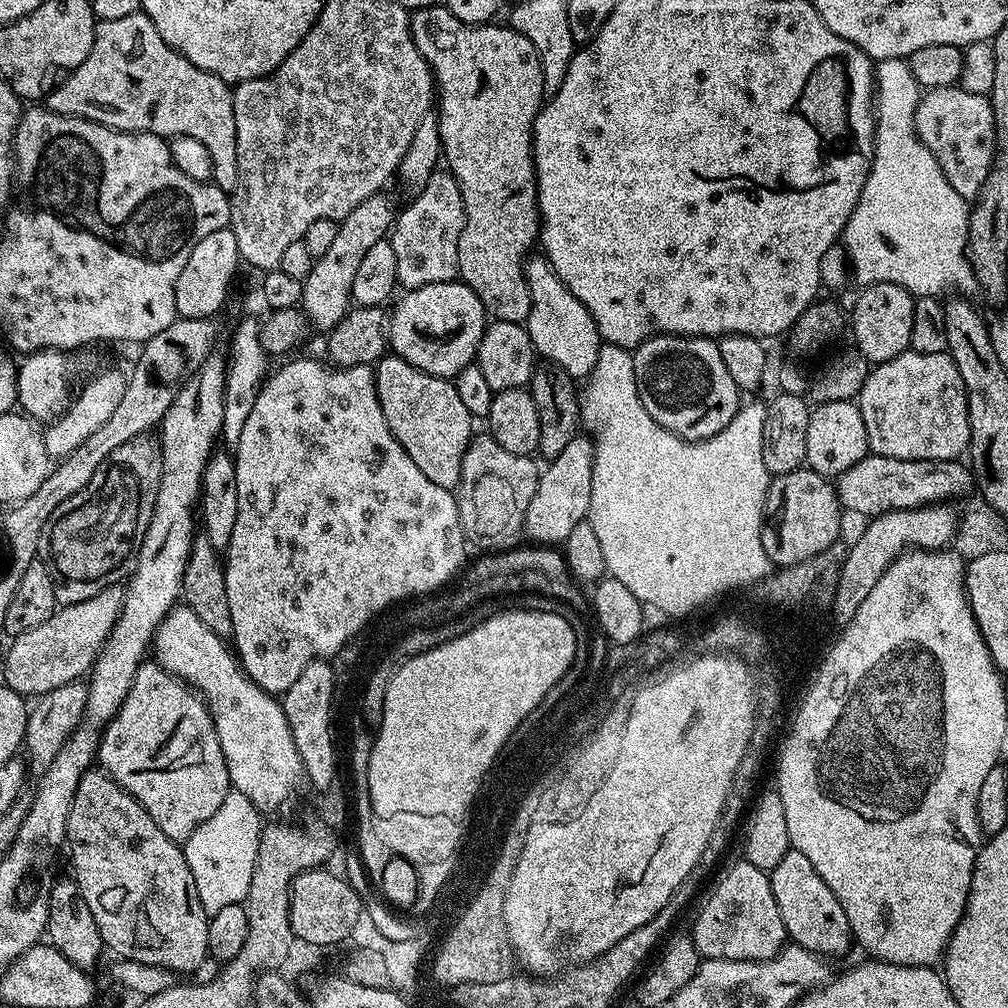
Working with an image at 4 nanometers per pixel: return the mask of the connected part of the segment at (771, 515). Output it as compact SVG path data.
M801 466L790 474L771 477L768 493L764 495L764 521L762 522L762 546L773 565L791 570L803 560L812 560L820 552L825 552L840 537L840 515L842 509L836 493L835 483L829 477L818 474L813 468Z

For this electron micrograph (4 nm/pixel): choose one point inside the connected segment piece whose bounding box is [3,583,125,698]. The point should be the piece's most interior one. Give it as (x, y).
(63, 648)

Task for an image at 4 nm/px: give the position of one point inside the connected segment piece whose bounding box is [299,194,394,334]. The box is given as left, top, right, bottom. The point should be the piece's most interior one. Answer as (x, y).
(327, 295)

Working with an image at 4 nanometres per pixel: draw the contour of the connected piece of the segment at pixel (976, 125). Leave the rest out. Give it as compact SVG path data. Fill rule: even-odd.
M959 86L929 88L921 95L914 126L921 142L934 154L942 174L954 190L965 198L974 198L986 182L986 174L996 155L996 131L992 102L988 96L970 94Z

